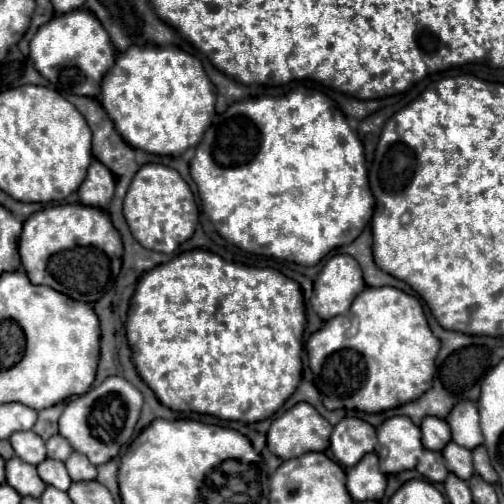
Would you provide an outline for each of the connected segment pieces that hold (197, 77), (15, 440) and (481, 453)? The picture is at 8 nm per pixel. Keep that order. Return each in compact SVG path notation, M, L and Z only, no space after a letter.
M129 47L117 57L111 71L105 75L101 85L101 105L111 117L117 133L127 141L127 145L153 155L181 155L185 149L195 147L207 125L211 123L215 93L213 83L203 71L197 57L181 51L179 47Z
M19 431L19 433L13 433L11 439L9 439L15 455L31 465L39 465L41 461L47 459L45 455L45 441L33 433L33 431Z
M479 445L477 449L473 449L473 465L475 465L475 471L483 477L483 481L487 481L487 483L497 483L499 481L499 475L491 467L487 449L483 445Z

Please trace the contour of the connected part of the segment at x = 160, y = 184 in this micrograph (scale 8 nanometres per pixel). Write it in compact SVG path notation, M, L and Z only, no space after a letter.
M153 163L143 165L135 173L123 201L123 213L133 237L145 249L159 253L173 253L181 243L191 239L199 219L195 197L185 179L175 169Z

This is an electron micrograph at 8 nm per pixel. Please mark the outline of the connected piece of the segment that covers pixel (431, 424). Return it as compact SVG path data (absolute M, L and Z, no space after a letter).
M425 417L421 423L421 433L423 433L423 445L429 451L441 451L443 445L451 441L451 429L445 419L439 417Z

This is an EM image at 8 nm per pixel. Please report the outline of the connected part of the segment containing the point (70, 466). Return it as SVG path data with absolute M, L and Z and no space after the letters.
M71 453L71 457L65 463L71 481L93 481L97 477L95 465L89 463L89 459L81 453Z

